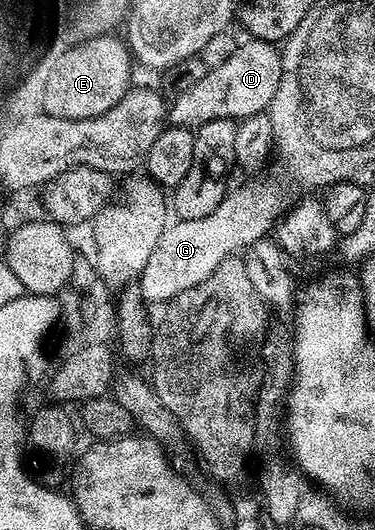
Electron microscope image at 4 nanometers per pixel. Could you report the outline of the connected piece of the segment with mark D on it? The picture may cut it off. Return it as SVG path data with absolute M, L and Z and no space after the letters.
M246 39L222 65L210 68L202 81L178 93L168 105L167 120L172 127L196 130L215 120L242 120L264 113L279 88L282 77L280 49L271 42Z

